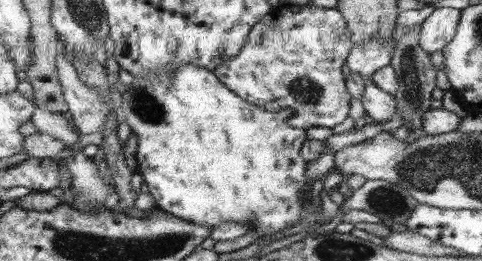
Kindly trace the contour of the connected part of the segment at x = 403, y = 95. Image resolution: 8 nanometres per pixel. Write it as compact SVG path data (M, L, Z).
M421 25L398 28L395 36L395 45L389 65L394 68L398 77L399 87L394 98L397 104L397 114L403 120L403 125L392 134L394 138L412 144L418 138L422 138L424 133L423 114L430 110L432 101L431 92L437 86L437 71L431 59L431 53L426 52L419 43Z

